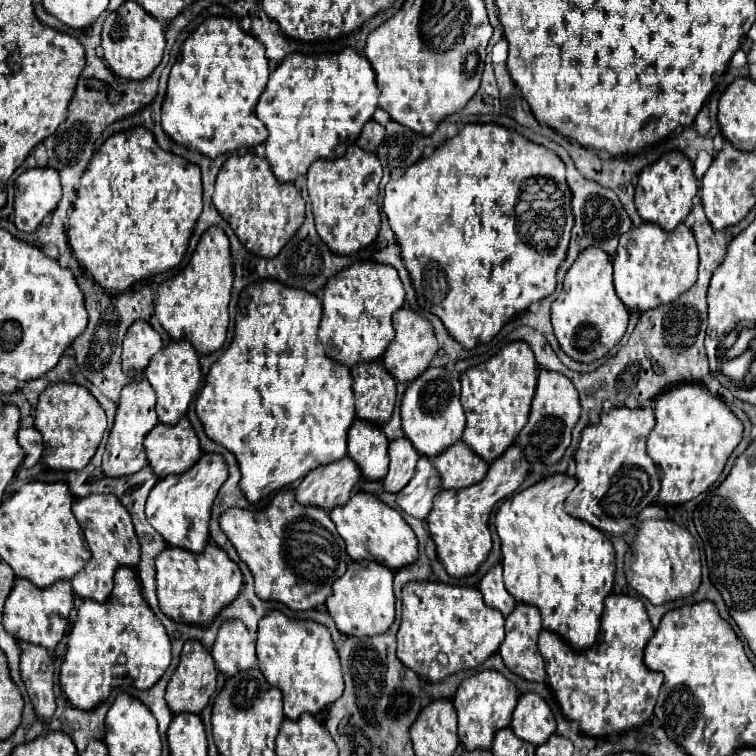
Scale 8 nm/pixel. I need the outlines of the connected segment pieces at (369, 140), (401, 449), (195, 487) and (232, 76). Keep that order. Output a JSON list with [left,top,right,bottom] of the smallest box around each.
[[357,119,385,153],[383,437,419,493],[147,453,229,553],[161,17,269,159]]

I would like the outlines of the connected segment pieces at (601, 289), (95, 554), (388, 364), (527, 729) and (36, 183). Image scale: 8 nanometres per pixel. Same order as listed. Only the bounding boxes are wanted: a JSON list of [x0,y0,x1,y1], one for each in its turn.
[[551,249,629,363],[71,493,141,603],[383,309,437,383],[511,693,557,747],[15,167,61,233]]

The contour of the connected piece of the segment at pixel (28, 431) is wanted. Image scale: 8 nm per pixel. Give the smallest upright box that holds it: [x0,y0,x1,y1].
[19,427,43,467]

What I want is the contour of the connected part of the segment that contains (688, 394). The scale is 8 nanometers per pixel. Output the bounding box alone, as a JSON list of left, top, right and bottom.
[647,383,743,505]

